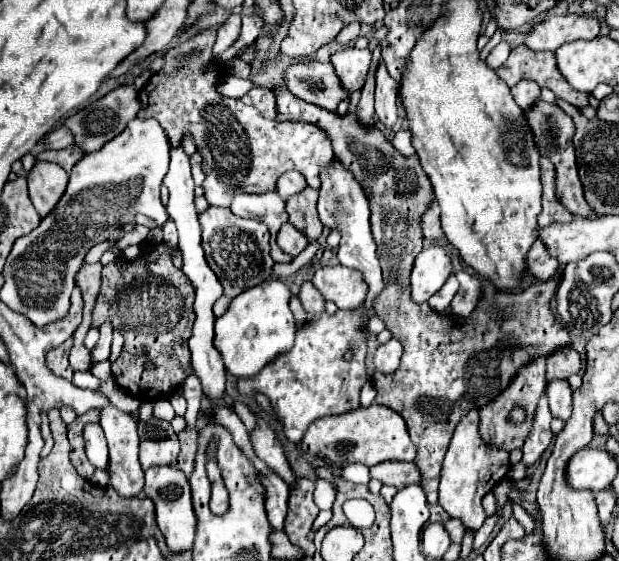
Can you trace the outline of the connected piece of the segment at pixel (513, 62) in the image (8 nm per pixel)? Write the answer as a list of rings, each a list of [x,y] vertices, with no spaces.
[[[529,47],[511,49],[509,59],[495,71],[509,87],[521,79],[531,79],[539,87],[549,87],[559,99],[573,103],[575,107],[589,107],[589,95],[575,91],[563,75],[559,75],[553,51],[531,51]]]

